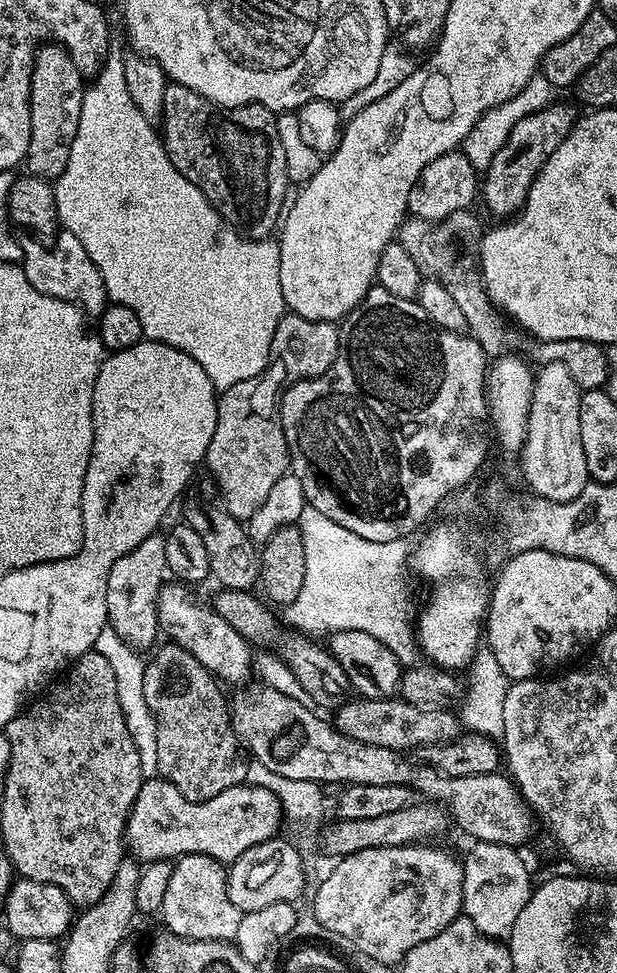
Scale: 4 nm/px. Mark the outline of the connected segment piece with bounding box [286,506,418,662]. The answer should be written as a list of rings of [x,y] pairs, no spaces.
[[[307,506],[302,510],[298,527],[306,546],[306,582],[302,582],[302,594],[298,594],[296,603],[287,605],[287,623],[293,629],[303,629],[300,627],[304,624],[304,612],[300,607],[304,604],[309,633],[362,630],[370,638],[378,638],[400,661],[415,661],[418,641],[412,600],[408,597],[408,576],[404,573],[410,556],[410,548],[404,545],[407,543],[399,539],[379,544],[358,538],[346,526],[338,526],[326,514],[318,514],[318,510]]]

